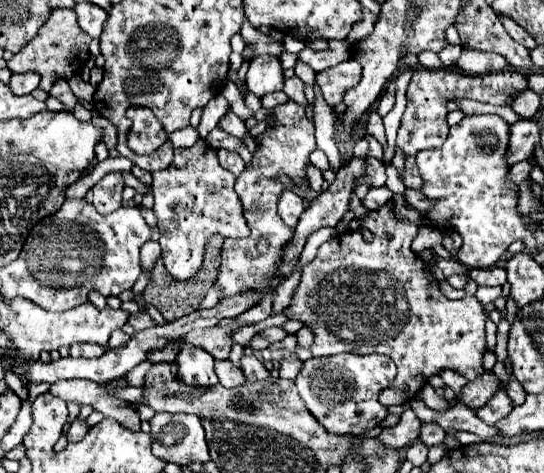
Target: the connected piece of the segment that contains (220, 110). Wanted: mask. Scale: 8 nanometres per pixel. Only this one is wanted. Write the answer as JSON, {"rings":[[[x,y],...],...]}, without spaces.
{"rings":[[[219,93],[217,97],[213,97],[205,107],[203,107],[203,117],[201,117],[201,123],[199,123],[199,135],[207,135],[211,129],[217,127],[219,119],[227,113],[229,109],[229,103],[227,99]]]}

